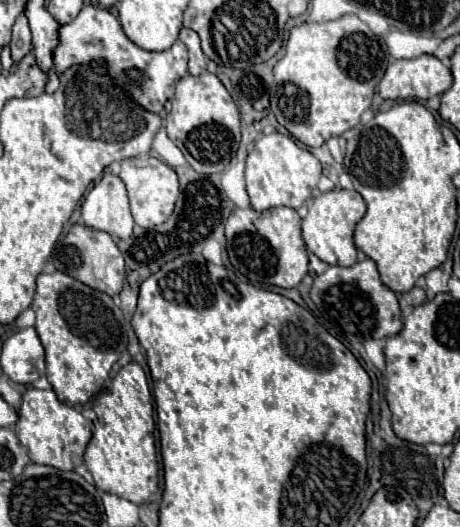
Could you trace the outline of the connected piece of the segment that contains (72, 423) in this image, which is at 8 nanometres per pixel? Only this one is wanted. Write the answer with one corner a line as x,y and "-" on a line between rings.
30,387
22,397
22,407
18,411
18,421
16,421
16,435
28,447
30,459
34,463
50,465
50,467
56,467
56,469
62,469
62,471
74,471
78,465
84,463
84,451
86,451
86,445
92,437
92,423
88,419
84,419
78,409
58,401
58,397
52,389
40,391
40,389

